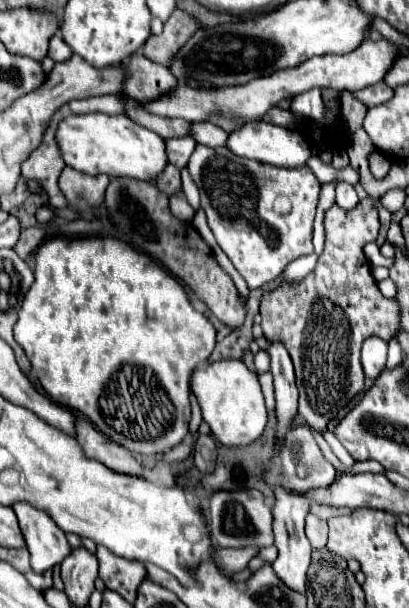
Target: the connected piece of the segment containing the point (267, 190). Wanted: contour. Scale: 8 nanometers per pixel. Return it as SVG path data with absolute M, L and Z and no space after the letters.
M196 145L196 151L188 163L190 175L200 189L202 209L208 217L208 227L212 229L218 247L228 255L236 271L244 277L250 289L258 289L270 281L274 281L288 263L302 255L310 255L312 247L312 225L316 217L316 205L320 195L320 181L308 167L282 169L274 165L266 165L260 161L244 159L234 155L226 147L206 147Z

